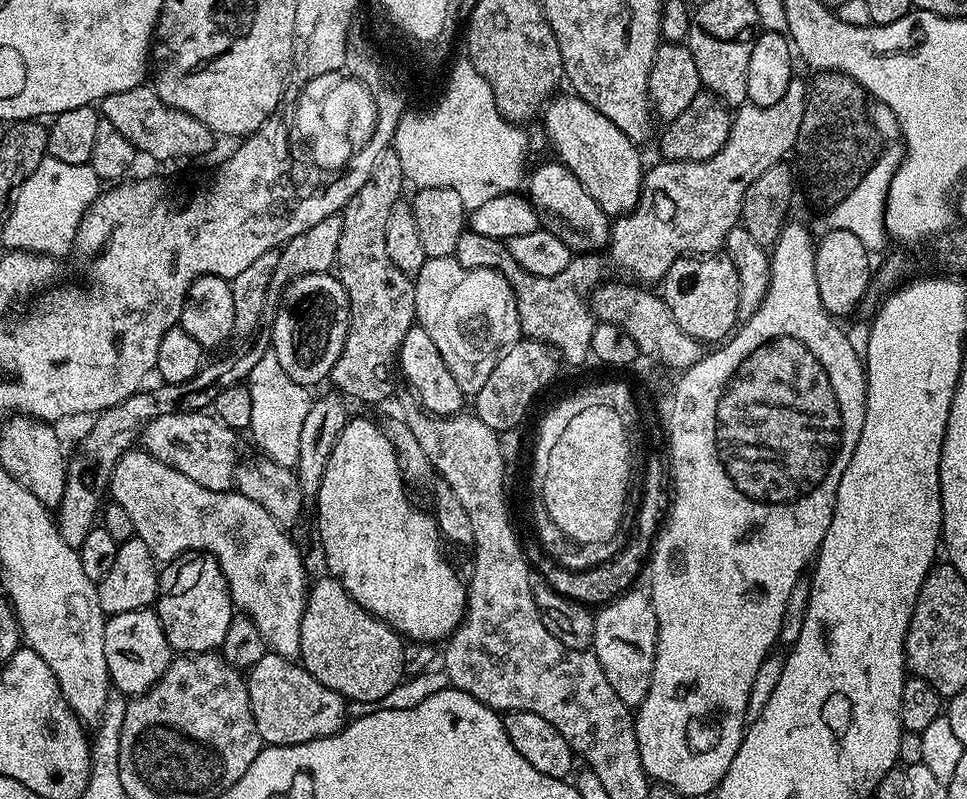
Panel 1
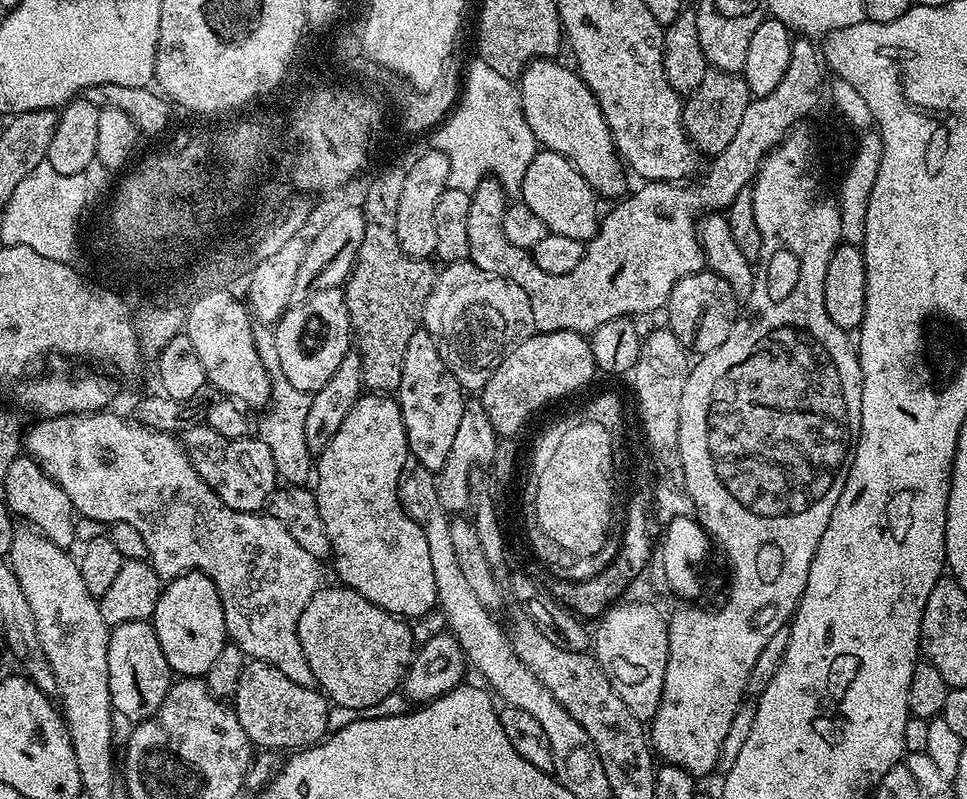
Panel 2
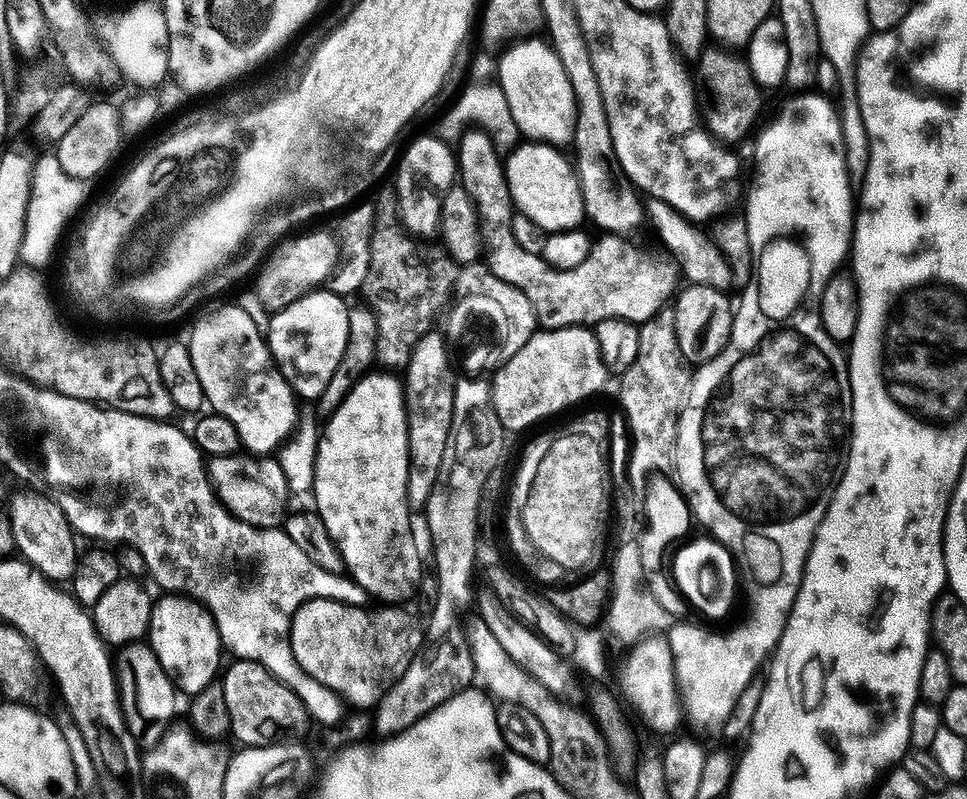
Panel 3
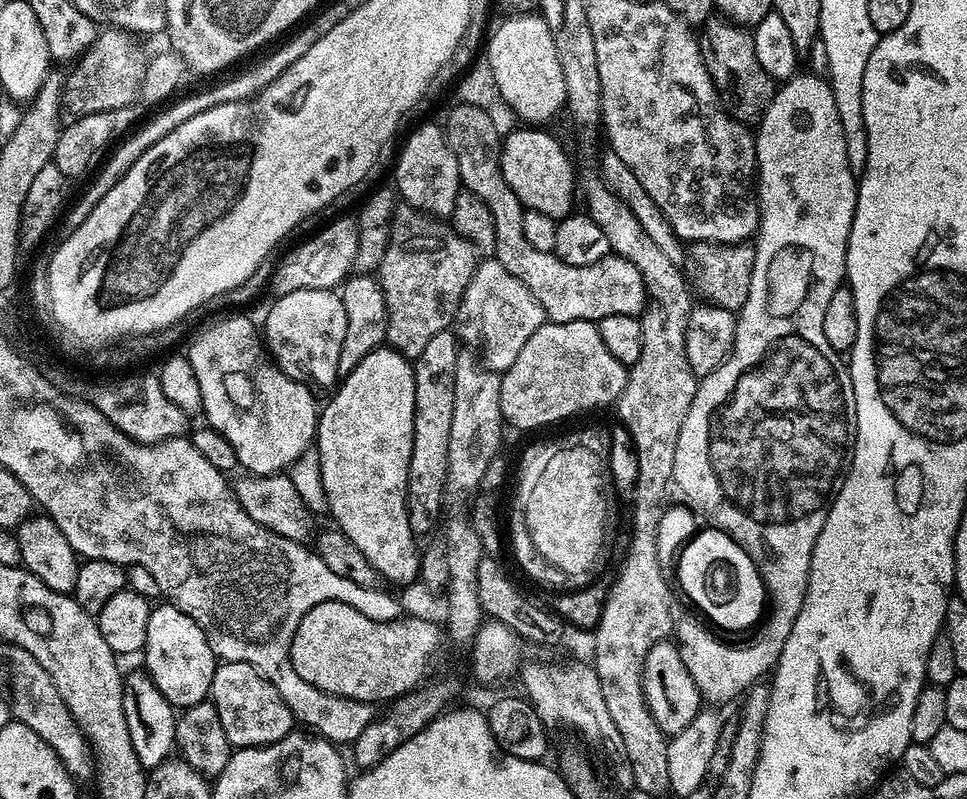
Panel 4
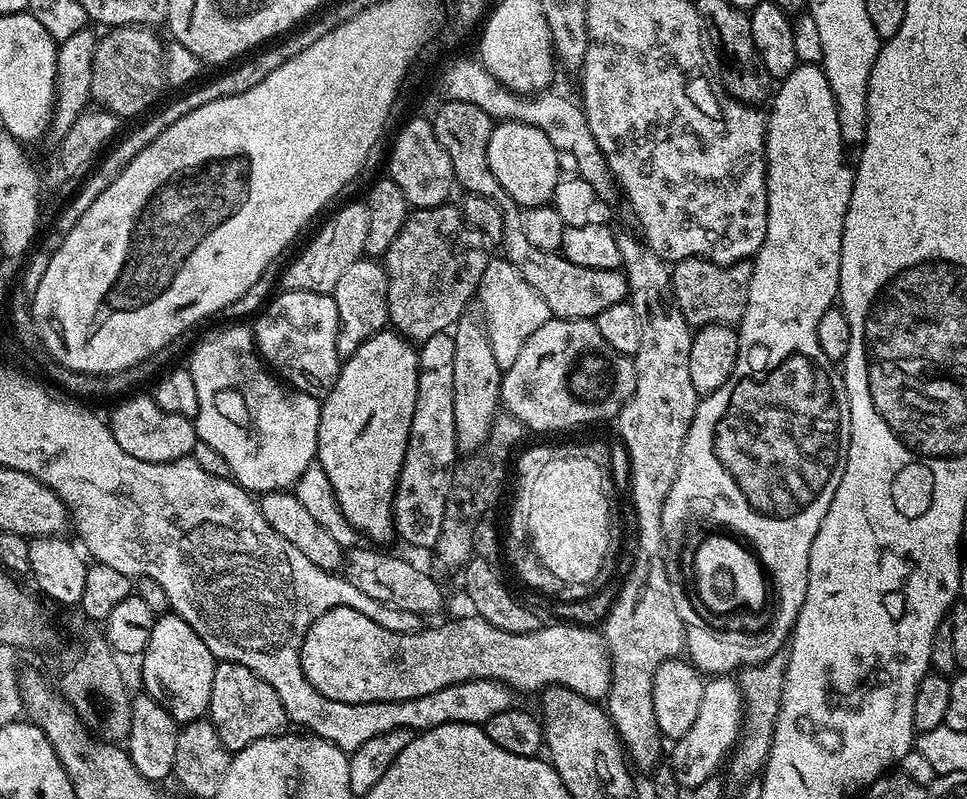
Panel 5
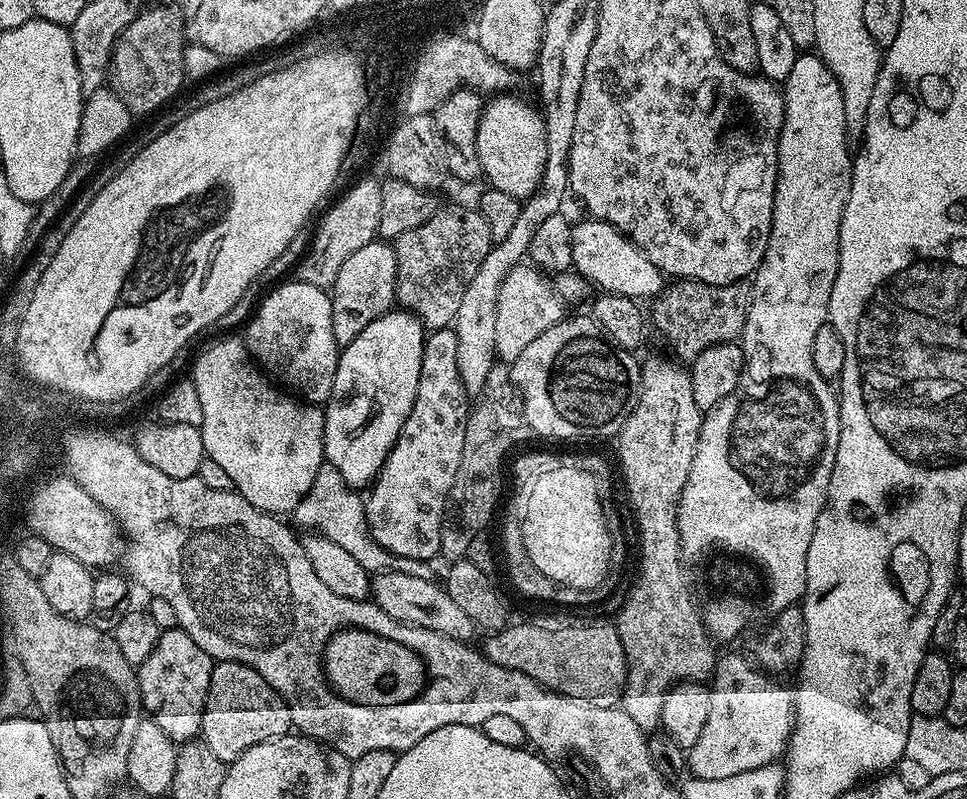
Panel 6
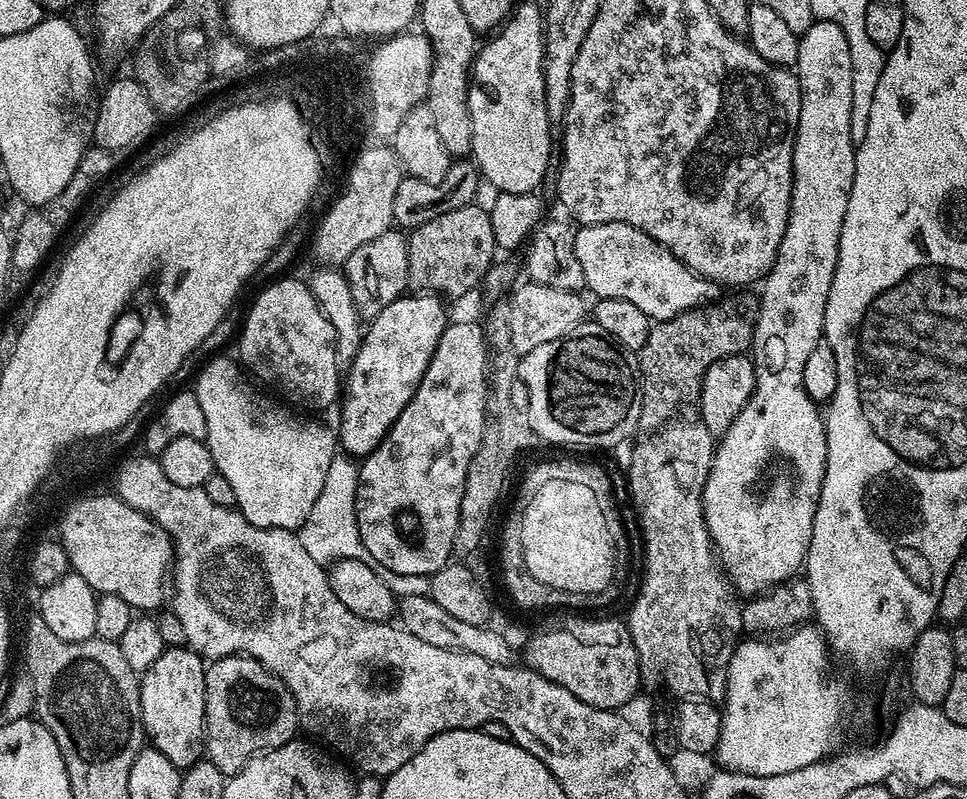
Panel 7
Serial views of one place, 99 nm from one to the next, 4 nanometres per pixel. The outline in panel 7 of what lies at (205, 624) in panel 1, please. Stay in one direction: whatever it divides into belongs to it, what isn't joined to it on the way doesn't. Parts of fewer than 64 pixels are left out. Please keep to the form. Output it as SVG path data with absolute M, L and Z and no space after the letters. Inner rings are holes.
M187 646L165 647L154 666L140 677L140 713L144 735L174 766L181 770L201 759L204 746L205 657Z

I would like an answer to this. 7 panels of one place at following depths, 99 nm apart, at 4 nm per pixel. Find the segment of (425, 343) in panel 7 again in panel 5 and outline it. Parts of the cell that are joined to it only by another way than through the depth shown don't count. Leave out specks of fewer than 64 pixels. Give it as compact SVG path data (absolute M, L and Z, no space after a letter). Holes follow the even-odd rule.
M385 330L374 334L354 354L349 360L343 361L340 366L340 373L334 382L334 386L328 391L327 396L323 397L320 405L320 425L318 426L318 442L316 443L316 454L322 470L326 470L326 478L330 478L330 486L334 486L334 494L342 514L354 526L357 533L369 536L371 543L376 546L384 546L388 539L394 536L394 521L392 518L392 503L396 497L396 483L402 470L402 462L406 454L408 445L408 435L410 434L410 422L414 418L414 402L418 394L418 352L409 341L405 340L399 332L395 330Z

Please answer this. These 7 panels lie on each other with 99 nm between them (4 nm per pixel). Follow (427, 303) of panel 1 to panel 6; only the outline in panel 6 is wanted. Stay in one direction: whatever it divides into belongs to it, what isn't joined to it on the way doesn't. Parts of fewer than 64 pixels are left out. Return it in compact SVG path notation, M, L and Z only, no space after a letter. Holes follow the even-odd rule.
M521 262L506 274L502 282L502 290L498 290L498 319L496 320L496 354L503 363L511 366L538 338L538 334L546 334L550 326L565 319L566 305L557 294L553 281L541 269L528 262Z

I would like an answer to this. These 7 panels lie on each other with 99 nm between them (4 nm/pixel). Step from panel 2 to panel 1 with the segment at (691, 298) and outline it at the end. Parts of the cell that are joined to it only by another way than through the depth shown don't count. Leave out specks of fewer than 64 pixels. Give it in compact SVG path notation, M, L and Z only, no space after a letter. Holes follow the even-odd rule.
M693 254L682 256L670 266L662 281L662 295L668 303L674 322L695 340L720 342L737 327L738 270L724 254Z

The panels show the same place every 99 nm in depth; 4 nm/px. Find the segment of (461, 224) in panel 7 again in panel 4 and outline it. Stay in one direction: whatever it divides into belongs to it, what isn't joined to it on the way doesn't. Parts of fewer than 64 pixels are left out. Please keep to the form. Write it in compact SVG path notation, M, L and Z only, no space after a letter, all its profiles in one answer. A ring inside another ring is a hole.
M397 203L392 227L398 231L389 240L386 254L380 259L378 269L378 279L386 298L388 315L387 347L393 348L395 352L413 362L420 357L422 350L426 350L426 345L430 343L430 338L434 338L434 334L445 331L455 321L456 311L460 309L462 298L472 284L478 267L478 257L470 242L459 236L455 228L439 228L436 224L439 223L434 222L427 212L417 212L408 204Z

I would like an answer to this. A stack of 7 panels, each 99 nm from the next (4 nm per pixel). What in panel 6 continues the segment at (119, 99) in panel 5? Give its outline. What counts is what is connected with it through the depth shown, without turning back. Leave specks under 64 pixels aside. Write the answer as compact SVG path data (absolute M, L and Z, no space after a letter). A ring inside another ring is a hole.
M160 4L157 8L148 8L137 11L131 22L122 30L122 34L116 38L116 44L112 48L112 58L108 61L108 75L110 87L126 102L126 106L133 114L140 112L156 112L167 100L172 100L180 92L180 87L186 84L184 75L184 19L180 17L179 7L168 4Z

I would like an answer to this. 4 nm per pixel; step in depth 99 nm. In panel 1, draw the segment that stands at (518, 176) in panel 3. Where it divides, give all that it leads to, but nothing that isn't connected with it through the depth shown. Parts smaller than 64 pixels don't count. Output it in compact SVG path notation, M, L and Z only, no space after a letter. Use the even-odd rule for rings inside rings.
M559 162L544 164L527 181L527 195L540 214L540 223L553 232L576 254L592 254L603 249L610 239L610 217L586 194L582 182L574 178L569 168ZM600 248L600 249L596 249Z

